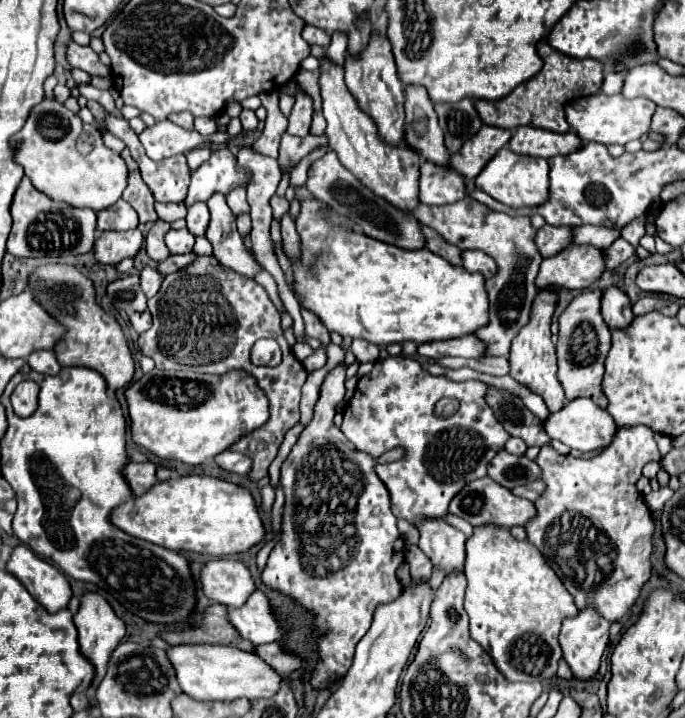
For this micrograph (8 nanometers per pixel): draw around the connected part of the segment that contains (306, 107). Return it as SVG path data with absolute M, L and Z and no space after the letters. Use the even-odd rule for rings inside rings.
M296 85L294 107L292 107L292 113L288 117L288 129L286 131L290 135L308 135L312 115L314 115L314 109L312 109L310 95L300 85Z

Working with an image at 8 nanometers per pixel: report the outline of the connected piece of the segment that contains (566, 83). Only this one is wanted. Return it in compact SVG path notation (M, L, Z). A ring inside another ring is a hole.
M542 39L538 43L538 53L544 59L544 69L538 75L534 75L530 81L518 85L502 101L484 101L484 99L474 101L476 111L480 113L480 117L486 125L494 125L500 129L514 129L520 125L530 125L530 127L544 127L554 133L566 133L570 129L566 125L566 115L564 115L566 103L600 91L602 81L604 81L604 65L600 61L572 59L568 55L562 55L556 49L552 49L546 39Z

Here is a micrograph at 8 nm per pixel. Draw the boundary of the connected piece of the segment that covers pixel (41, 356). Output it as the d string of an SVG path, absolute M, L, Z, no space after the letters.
M34 351L28 357L28 365L36 373L46 373L46 375L56 375L60 371L60 363L56 361L54 351Z

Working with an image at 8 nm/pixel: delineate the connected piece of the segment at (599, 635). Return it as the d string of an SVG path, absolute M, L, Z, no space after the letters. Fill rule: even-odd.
M586 607L586 609L578 611L576 617L568 617L568 619L562 621L562 629L560 629L558 639L560 639L564 659L570 665L576 679L588 681L590 677L596 675L596 671L600 667L602 653L604 653L604 649L608 645L608 639L610 639L608 631L610 631L610 623L594 607Z

